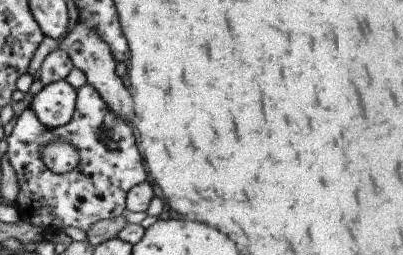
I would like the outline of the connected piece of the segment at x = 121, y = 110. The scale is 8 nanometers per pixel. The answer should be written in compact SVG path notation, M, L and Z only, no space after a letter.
M77 17L72 30L62 39L56 40L57 50L64 51L73 67L82 71L85 83L90 85L99 95L110 113L114 113L125 122L132 119L132 99L122 84L121 78L116 75L116 61L111 55L108 45L100 40L100 37L88 25Z

